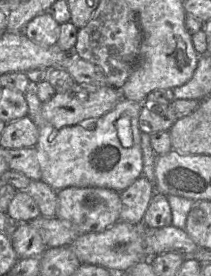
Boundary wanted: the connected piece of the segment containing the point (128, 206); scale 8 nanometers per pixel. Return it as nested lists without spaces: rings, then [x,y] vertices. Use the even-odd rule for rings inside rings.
[[[144,176],[136,179],[120,192],[120,220],[131,224],[142,224],[145,212],[155,194],[155,186]]]

